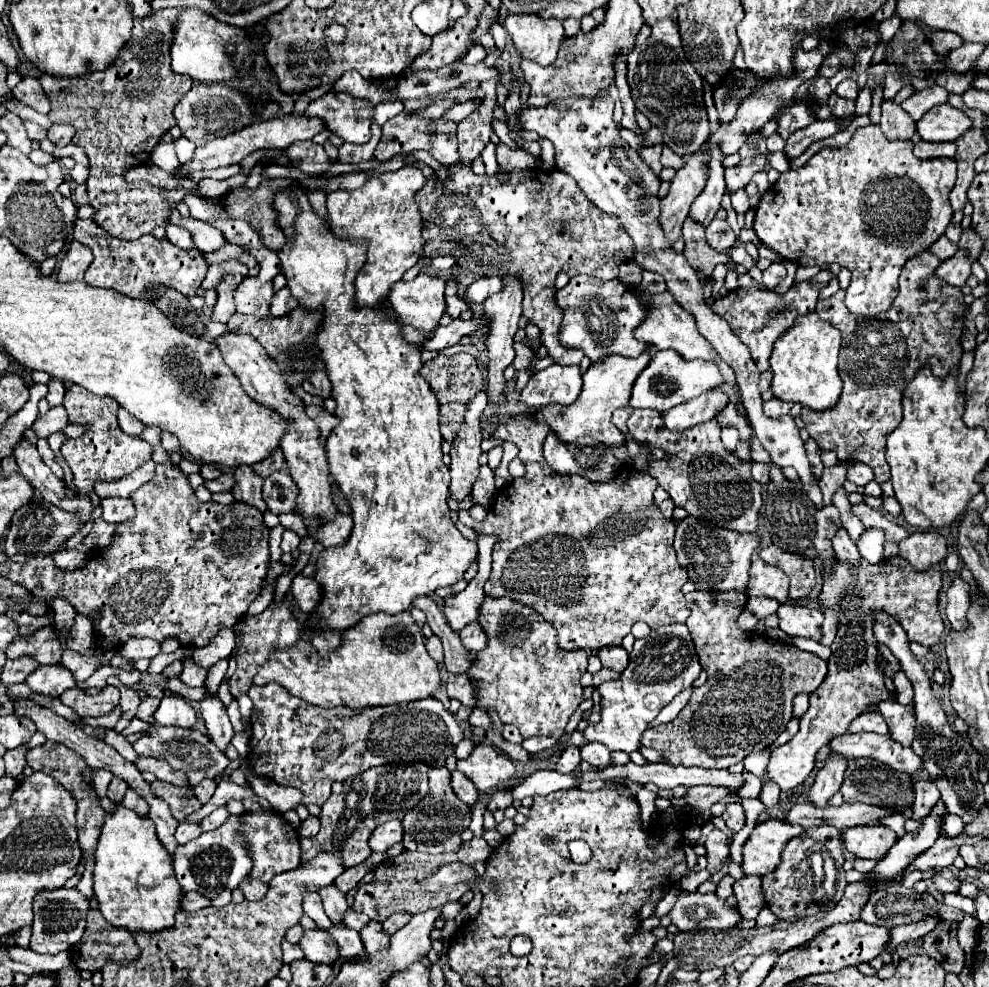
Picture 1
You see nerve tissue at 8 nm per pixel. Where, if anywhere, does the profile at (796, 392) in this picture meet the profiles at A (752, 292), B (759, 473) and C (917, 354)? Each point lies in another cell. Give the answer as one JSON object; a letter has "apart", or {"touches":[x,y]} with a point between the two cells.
{"A":{"touches":[783,333]},"B":"apart","C":{"touches":[836,365]}}

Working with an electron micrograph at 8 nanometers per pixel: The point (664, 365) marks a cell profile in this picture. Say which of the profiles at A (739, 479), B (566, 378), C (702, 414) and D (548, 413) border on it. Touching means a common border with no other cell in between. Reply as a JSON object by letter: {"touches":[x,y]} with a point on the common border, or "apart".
{"A":{"touches":[649,408]},"B":"apart","C":{"touches":[690,400]},"D":{"touches":[637,377]}}

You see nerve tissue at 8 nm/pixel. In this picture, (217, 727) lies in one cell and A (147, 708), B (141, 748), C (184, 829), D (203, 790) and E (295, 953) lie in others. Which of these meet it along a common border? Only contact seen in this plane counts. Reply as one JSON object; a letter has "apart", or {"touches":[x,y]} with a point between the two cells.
{"A":"apart","B":{"touches":[214,744]},"C":"apart","D":"apart","E":"apart"}

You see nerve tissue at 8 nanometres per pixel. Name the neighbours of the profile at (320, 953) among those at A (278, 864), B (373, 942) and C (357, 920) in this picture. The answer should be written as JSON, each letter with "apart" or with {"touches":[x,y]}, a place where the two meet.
{"A":"apart","B":"apart","C":"apart"}

